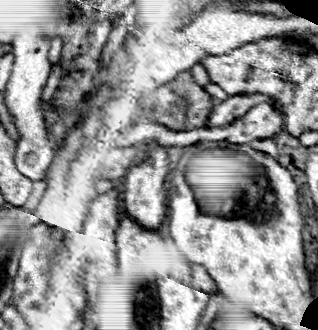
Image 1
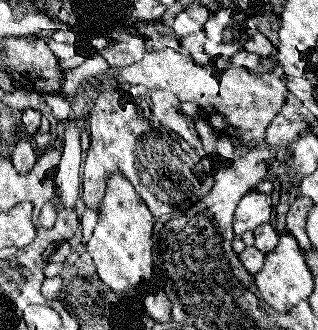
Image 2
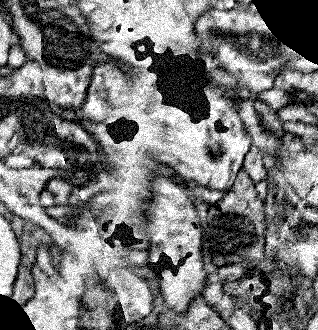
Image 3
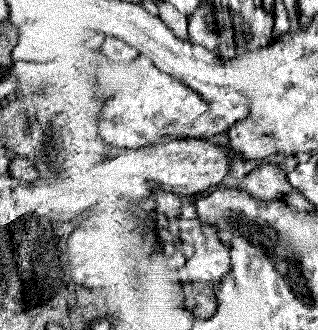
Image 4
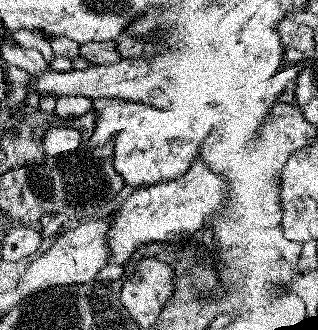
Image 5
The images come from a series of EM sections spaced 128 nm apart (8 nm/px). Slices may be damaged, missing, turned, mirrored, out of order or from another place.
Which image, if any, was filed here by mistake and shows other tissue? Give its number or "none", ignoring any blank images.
2

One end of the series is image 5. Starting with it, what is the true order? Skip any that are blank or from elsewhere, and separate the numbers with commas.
5, 4, 3, 1

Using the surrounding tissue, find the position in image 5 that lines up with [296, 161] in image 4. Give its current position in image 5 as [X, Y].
[287, 96]

